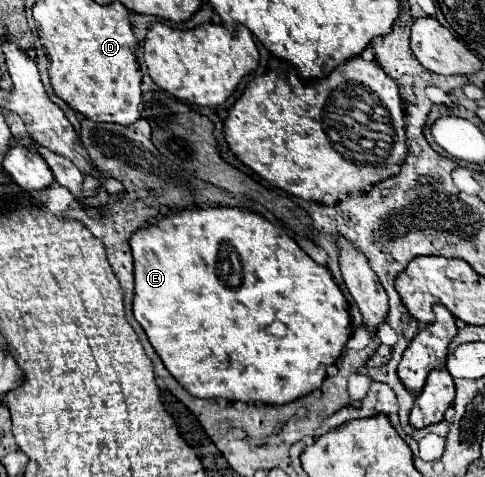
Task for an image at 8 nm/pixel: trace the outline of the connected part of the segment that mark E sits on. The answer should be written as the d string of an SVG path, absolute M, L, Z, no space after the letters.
M231 206L177 210L165 216L163 220L155 224L147 224L145 228L139 228L139 232L133 232L129 246L135 260L135 298L133 298L135 320L145 330L151 346L163 360L165 368L189 394L197 398L227 398L227 400L241 400L241 402L287 404L319 388L319 382L323 382L323 378L327 376L325 372L327 366L331 366L339 358L339 354L345 348L345 342L351 336L349 306L343 298L343 292L335 284L331 272L325 266L317 264L305 250L301 250L297 240L289 236L281 224L273 224L261 214L243 208L231 208Z

